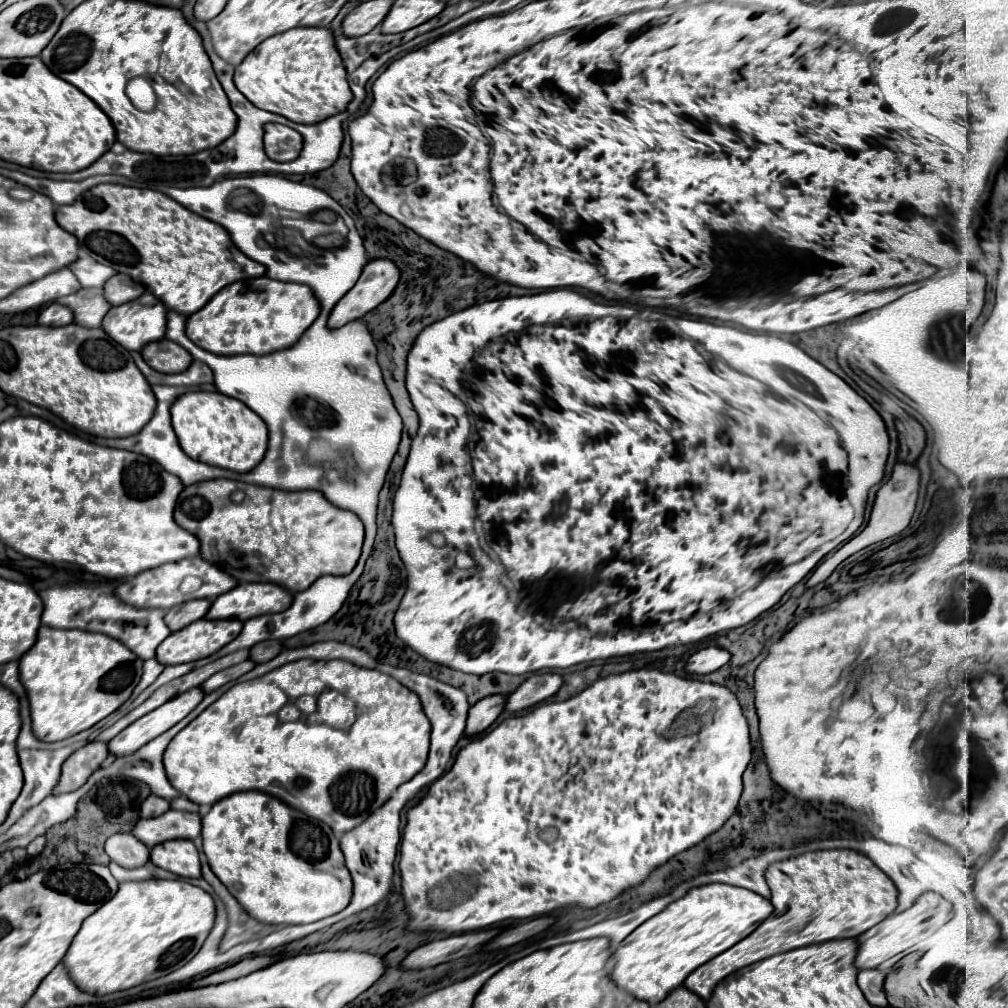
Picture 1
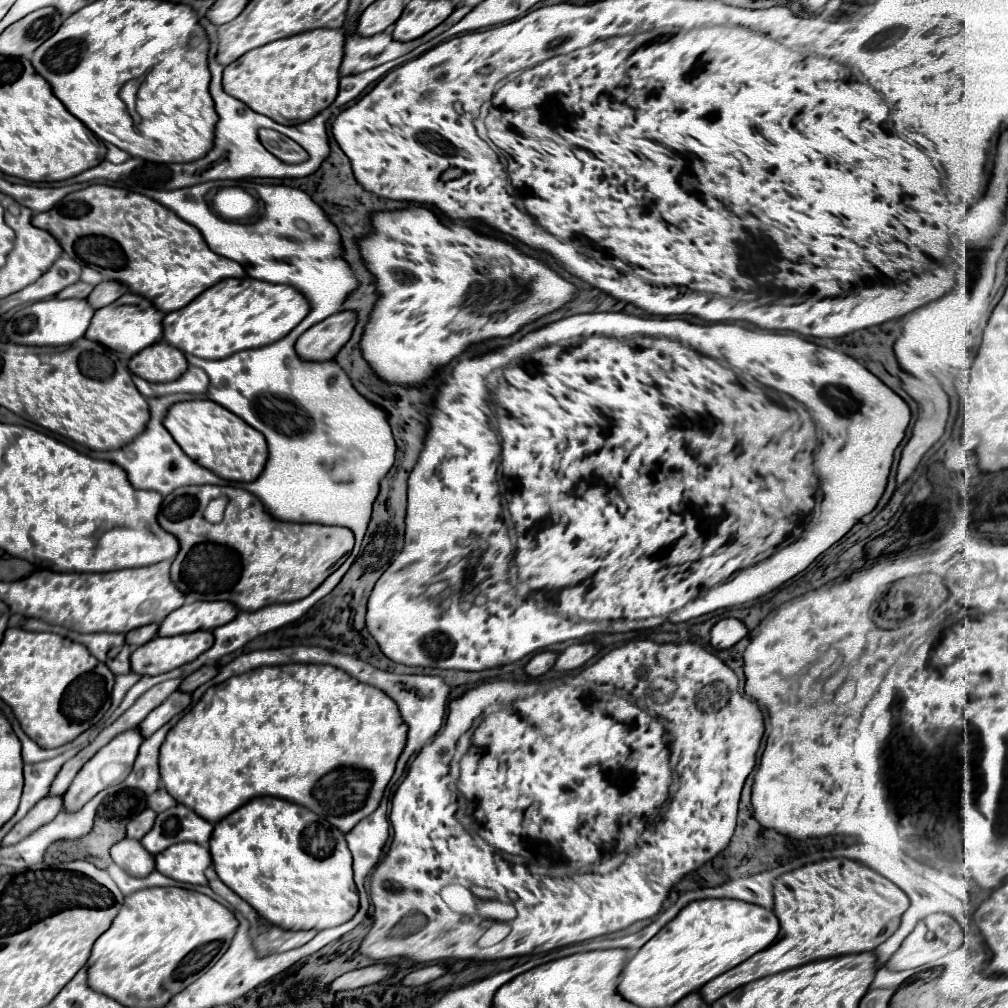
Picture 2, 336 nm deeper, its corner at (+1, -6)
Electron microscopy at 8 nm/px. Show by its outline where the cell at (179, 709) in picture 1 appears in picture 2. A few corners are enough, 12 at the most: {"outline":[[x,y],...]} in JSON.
{"outline":[[138,728],[100,748],[64,792],[62,812],[76,812],[132,770]]}

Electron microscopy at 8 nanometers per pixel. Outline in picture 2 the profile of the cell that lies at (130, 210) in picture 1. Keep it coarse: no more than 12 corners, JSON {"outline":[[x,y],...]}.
{"outline":[[92,184],[32,224],[164,314],[246,276],[148,196]]}

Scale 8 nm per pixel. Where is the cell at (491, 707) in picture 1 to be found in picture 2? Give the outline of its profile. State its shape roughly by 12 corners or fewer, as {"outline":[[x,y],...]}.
{"outline":[[536,654],[526,664],[528,676],[542,676],[554,666],[558,654]]}

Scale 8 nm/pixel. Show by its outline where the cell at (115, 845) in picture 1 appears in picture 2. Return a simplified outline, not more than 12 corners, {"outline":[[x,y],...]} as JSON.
{"outline":[[136,840],[110,848],[112,860],[132,876],[148,876],[154,856]]}

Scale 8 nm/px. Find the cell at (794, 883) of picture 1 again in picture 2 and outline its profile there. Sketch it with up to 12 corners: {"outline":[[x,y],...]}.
{"outline":[[854,860],[774,882],[778,938],[704,984],[734,988],[814,960],[872,952],[908,896]]}

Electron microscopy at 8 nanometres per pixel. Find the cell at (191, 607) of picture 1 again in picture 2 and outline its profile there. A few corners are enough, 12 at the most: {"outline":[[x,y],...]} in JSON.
{"outline":[[148,624],[126,634],[128,646],[150,642],[158,624]]}

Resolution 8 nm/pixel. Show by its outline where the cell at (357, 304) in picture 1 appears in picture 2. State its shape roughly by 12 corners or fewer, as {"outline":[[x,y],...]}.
{"outline":[[338,312],[308,328],[296,342],[306,362],[334,360],[356,326]]}

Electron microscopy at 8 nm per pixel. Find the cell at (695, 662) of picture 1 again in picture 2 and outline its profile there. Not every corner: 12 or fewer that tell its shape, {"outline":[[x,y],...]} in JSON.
{"outline":[[722,618],[714,624],[710,644],[718,650],[748,636],[742,620]]}

